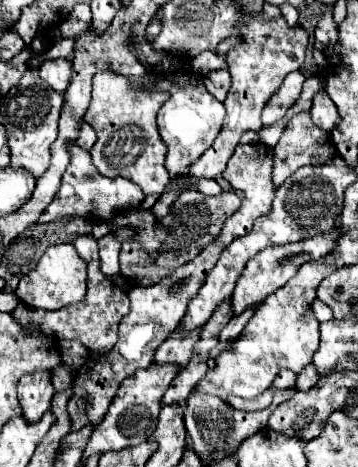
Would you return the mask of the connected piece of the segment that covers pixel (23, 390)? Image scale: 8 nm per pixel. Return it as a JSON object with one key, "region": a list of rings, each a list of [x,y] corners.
{"region":[[[33,372],[23,376],[17,390],[27,424],[39,422],[39,418],[51,408],[51,398],[55,394],[51,386],[51,372]]]}

